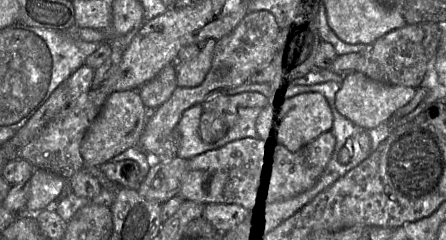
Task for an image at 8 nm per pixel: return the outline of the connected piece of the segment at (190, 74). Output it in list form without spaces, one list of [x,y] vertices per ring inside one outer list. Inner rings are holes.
[[[215,39],[202,42],[198,55],[183,63],[176,61],[176,84],[179,87],[192,88],[200,85],[211,67]]]

